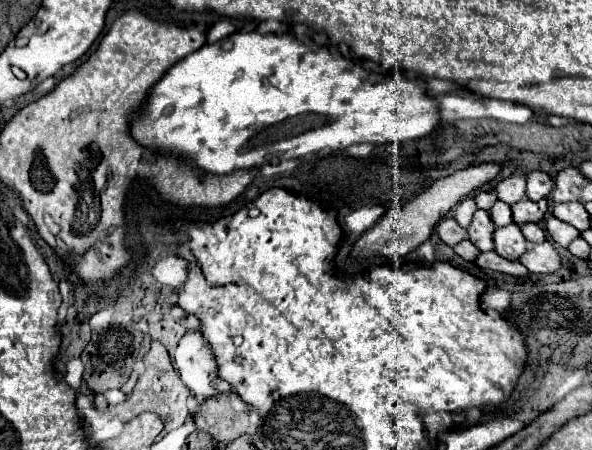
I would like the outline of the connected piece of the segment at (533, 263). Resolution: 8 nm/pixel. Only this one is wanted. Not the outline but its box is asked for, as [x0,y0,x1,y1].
[519,242,561,274]

